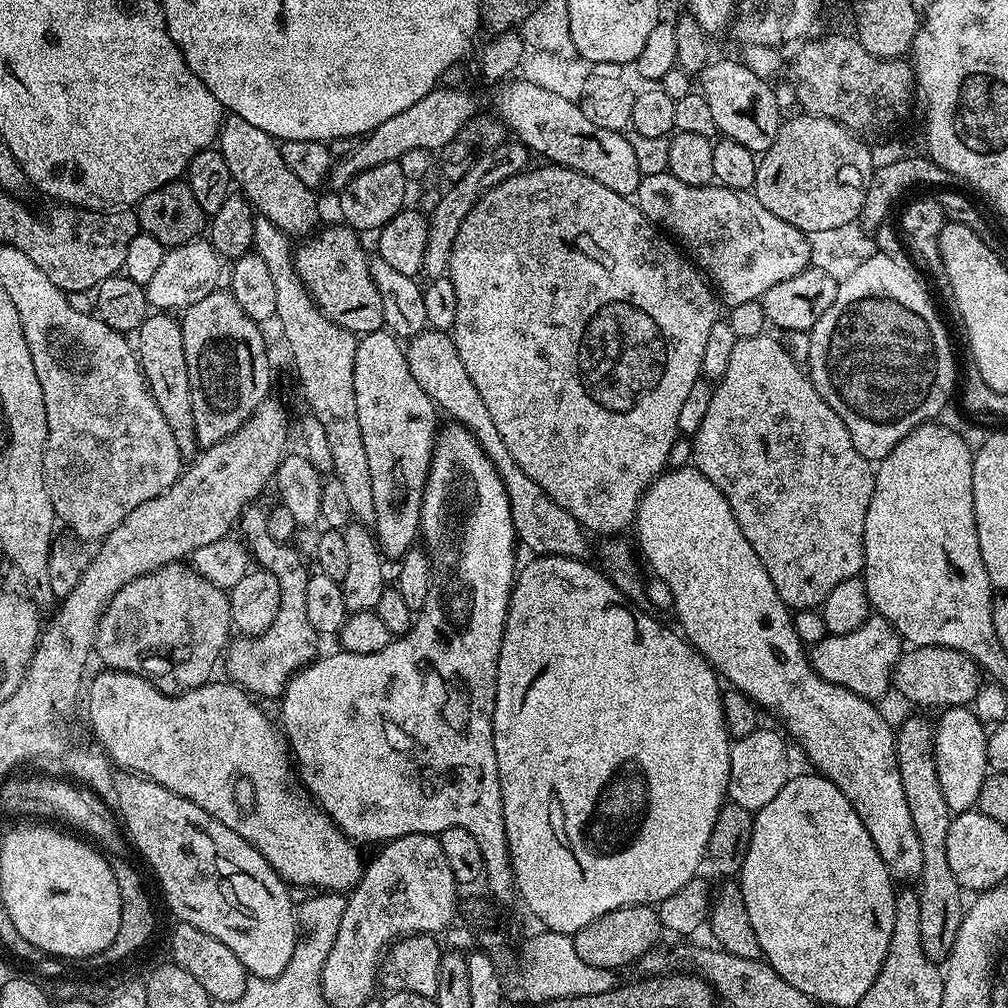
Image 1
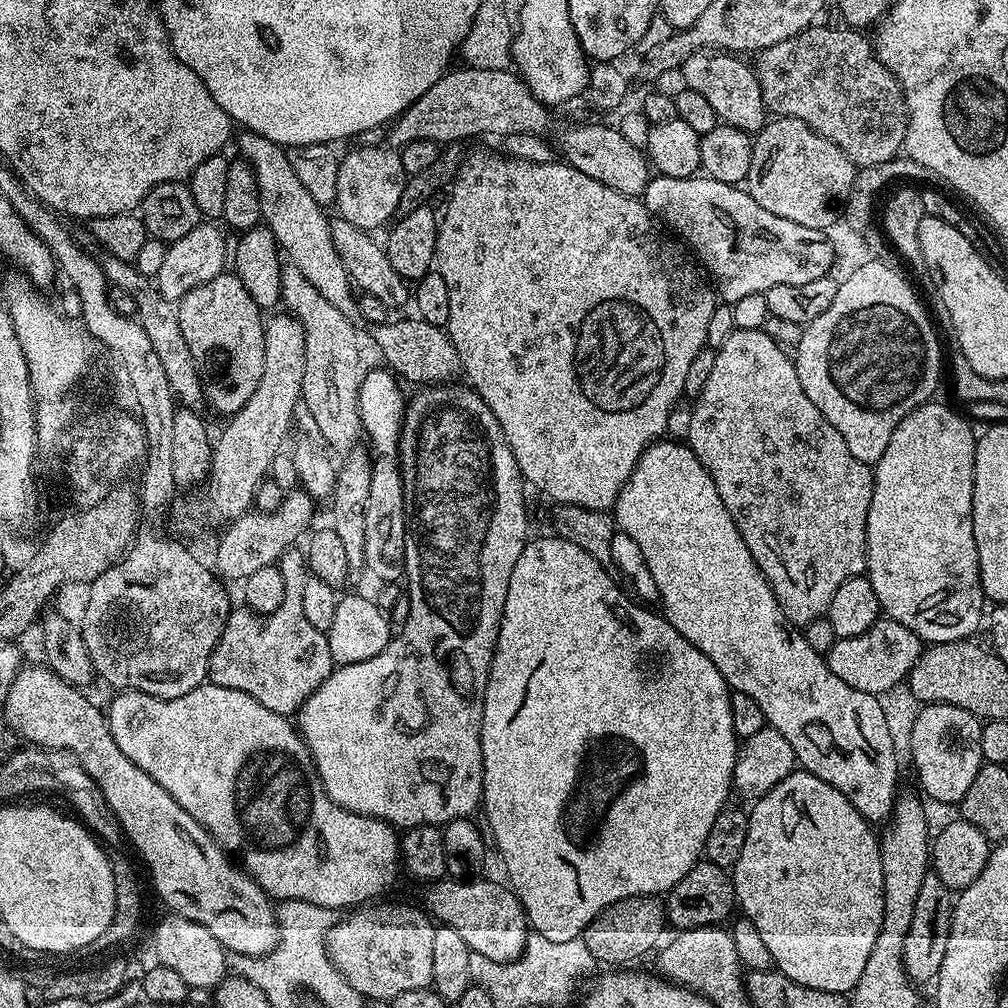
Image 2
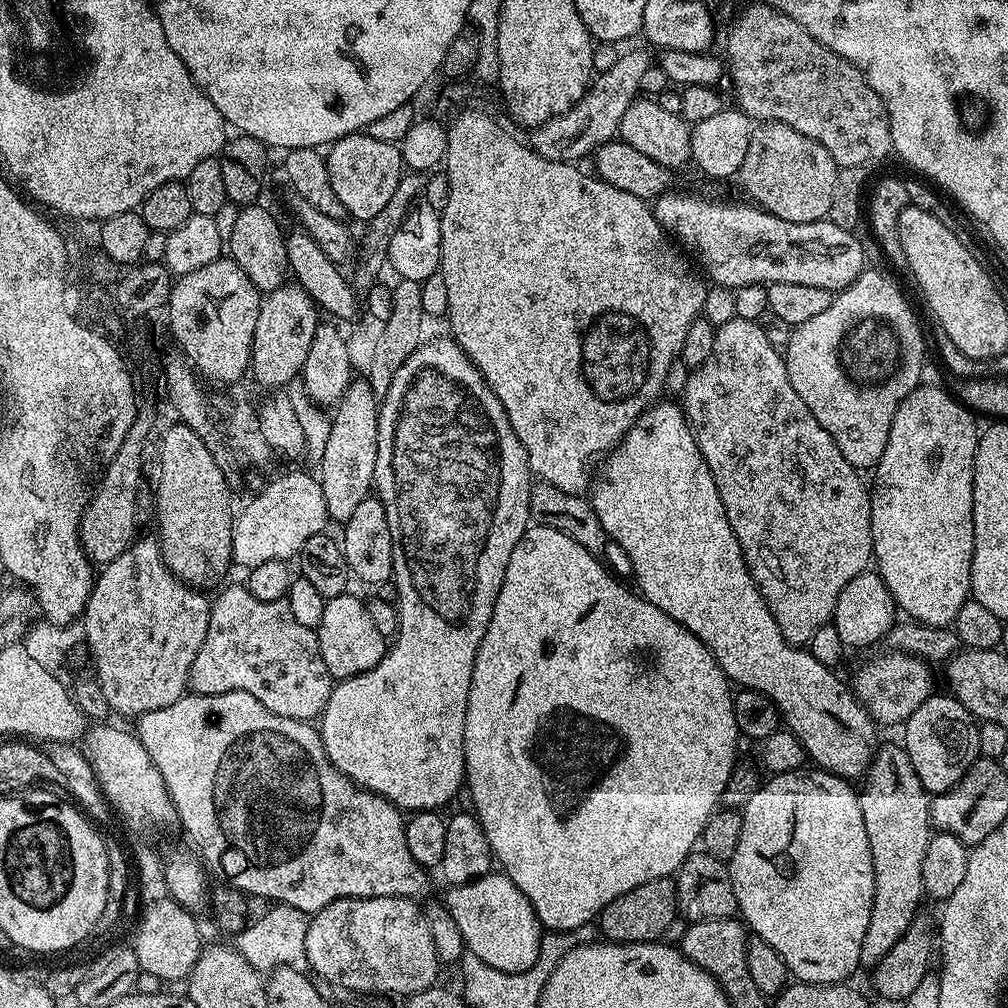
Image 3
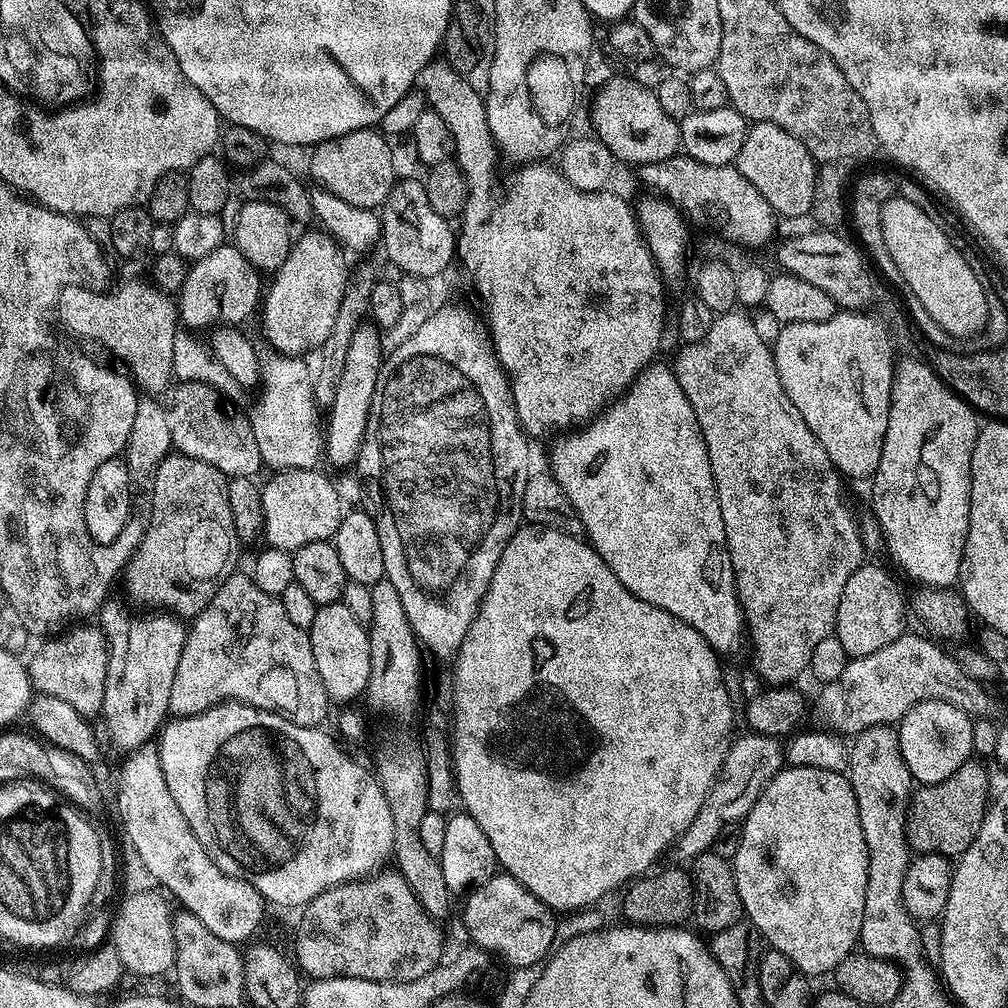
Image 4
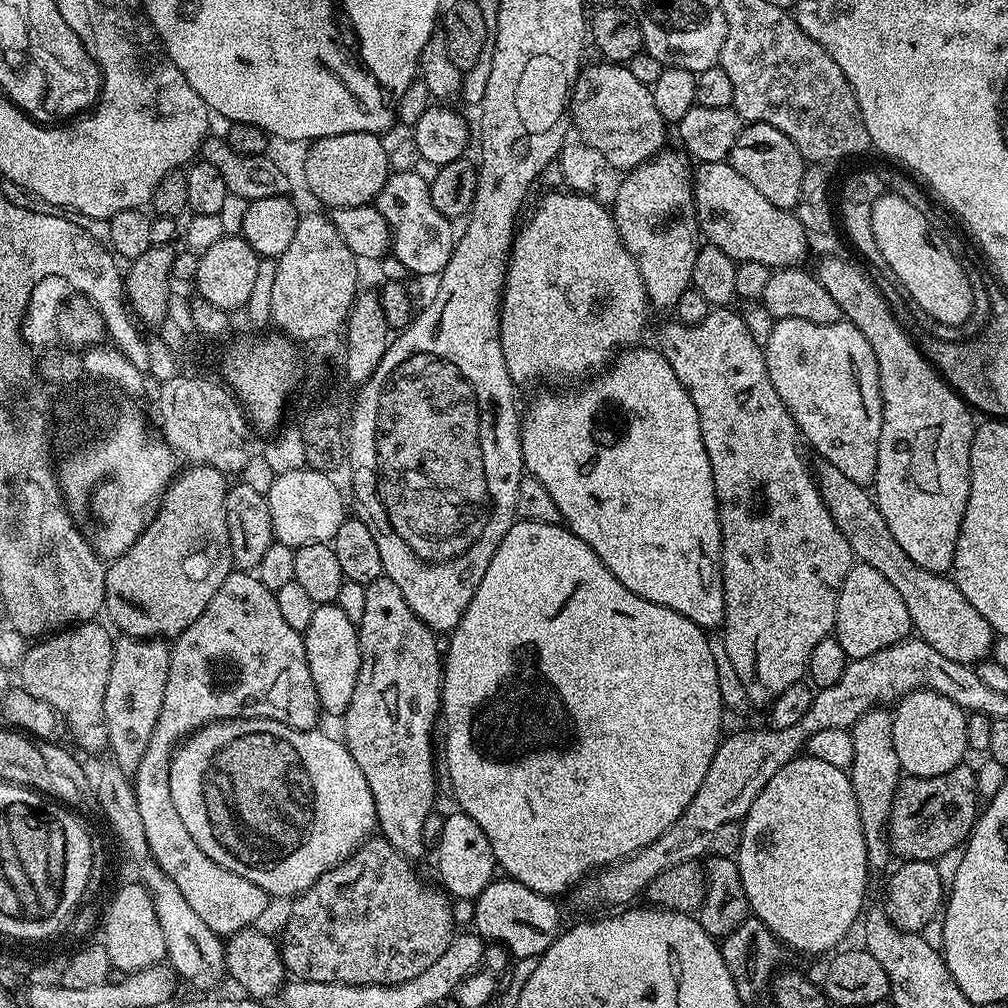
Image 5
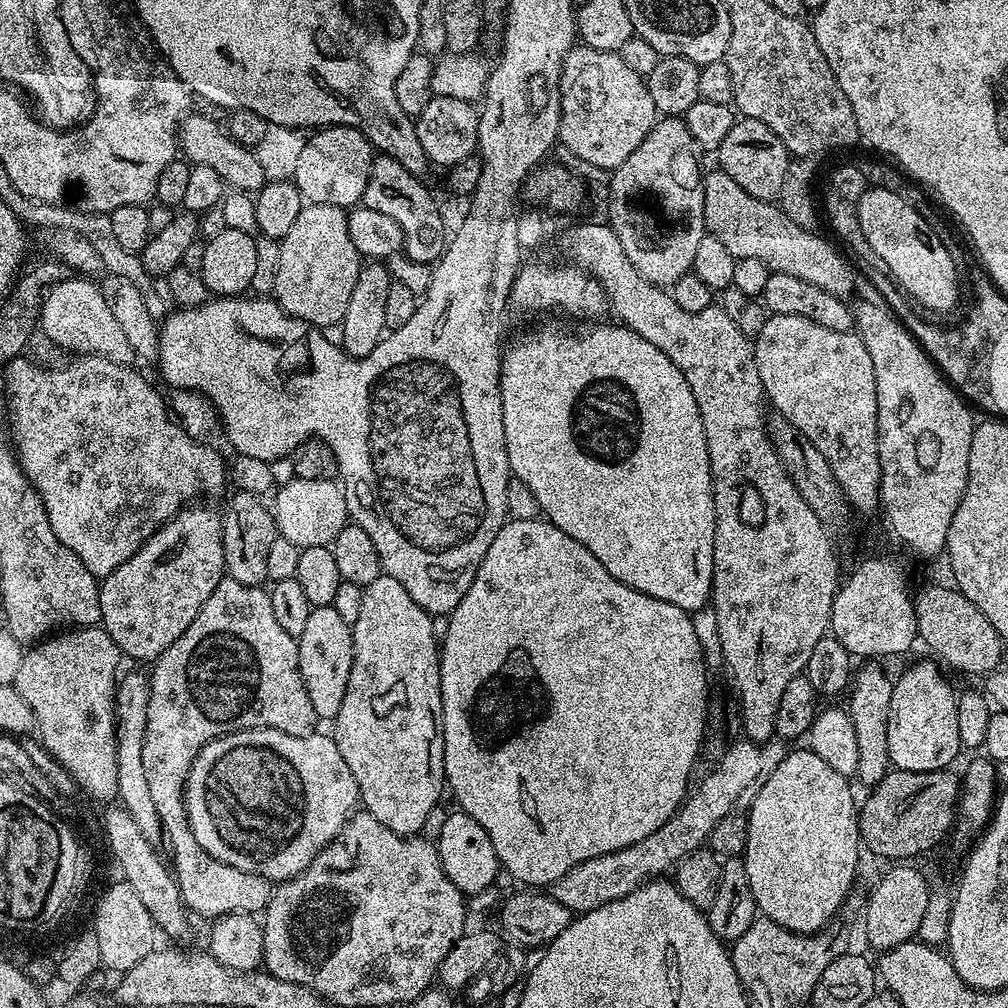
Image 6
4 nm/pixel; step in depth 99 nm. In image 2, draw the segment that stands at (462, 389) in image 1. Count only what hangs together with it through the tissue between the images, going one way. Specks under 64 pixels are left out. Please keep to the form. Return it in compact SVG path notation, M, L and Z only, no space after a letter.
M419 318L413 320L396 320L383 324L369 323L368 336L375 346L380 348L384 360L389 369L397 377L408 380L428 380L424 382L436 382L439 376L452 378L461 367L460 355L456 353L456 347L448 339L448 333L444 328L429 324Z

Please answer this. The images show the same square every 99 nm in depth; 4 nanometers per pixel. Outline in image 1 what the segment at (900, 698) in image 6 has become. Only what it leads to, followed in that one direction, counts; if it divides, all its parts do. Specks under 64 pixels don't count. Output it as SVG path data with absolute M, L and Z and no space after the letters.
M968 706L945 708L939 713L940 721L934 724L934 758L938 770L938 786L942 786L942 798L954 814L973 811L979 805L982 782L988 777L986 762L985 725Z

